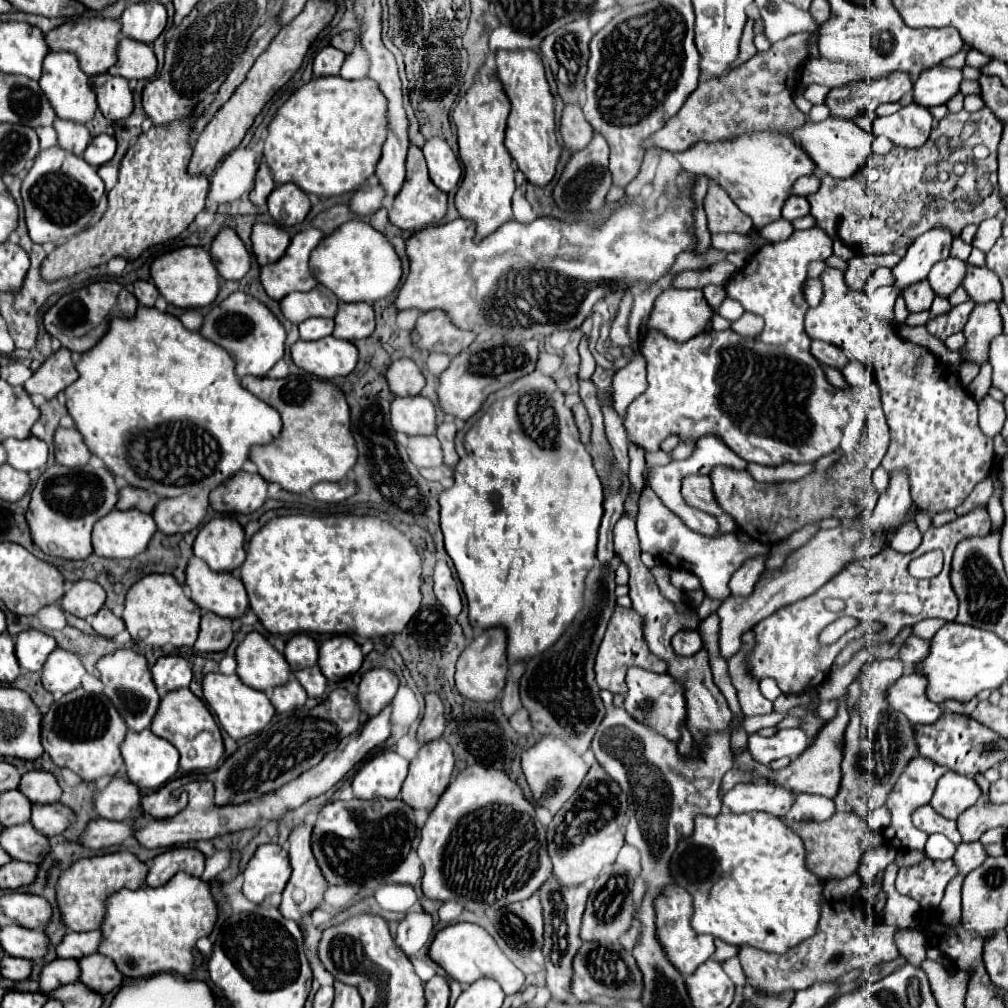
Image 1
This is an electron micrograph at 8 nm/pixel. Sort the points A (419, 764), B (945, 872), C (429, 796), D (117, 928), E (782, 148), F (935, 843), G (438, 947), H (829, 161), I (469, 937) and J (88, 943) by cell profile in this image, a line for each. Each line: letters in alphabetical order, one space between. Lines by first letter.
A C
B
D
E
F
G I
H
J

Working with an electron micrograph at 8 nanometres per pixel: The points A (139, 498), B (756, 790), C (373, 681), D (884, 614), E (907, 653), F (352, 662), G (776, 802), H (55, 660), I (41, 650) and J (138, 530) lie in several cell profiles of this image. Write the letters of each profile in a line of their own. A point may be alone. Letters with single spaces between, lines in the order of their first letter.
A
B G
C
D
E
F
H
I
J

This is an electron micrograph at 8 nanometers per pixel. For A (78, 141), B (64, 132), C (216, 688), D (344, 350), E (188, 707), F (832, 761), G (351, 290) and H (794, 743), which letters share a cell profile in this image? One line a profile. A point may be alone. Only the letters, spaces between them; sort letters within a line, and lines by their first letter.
A B
C
D
E
F
G
H

